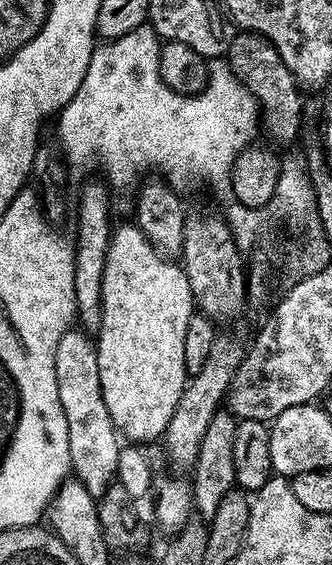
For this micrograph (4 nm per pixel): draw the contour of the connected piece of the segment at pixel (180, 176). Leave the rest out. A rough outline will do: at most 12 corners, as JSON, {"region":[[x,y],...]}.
{"region":[[151,24],[92,51],[58,114],[63,160],[113,190],[157,169],[220,189],[261,132],[216,59],[195,93]]}

